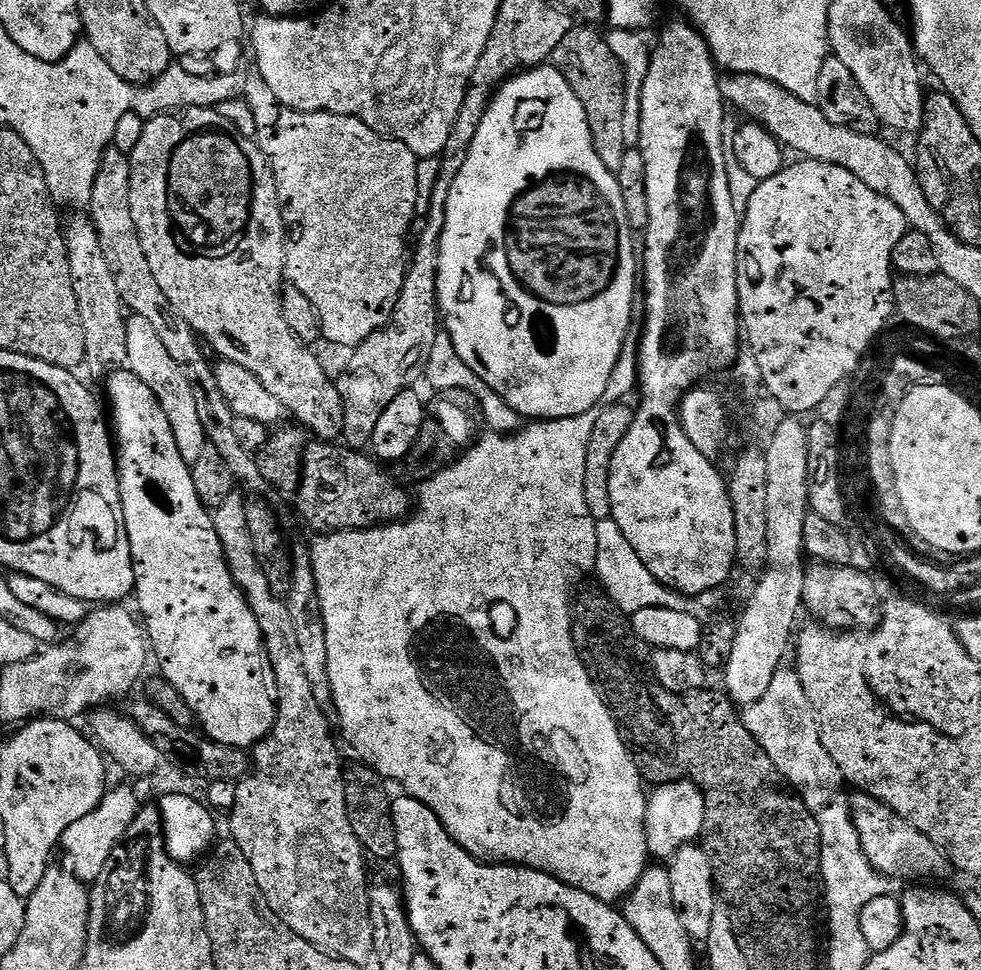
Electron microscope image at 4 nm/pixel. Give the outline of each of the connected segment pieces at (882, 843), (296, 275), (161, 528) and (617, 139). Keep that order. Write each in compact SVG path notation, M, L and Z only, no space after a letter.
M863 790L857 791L855 795L850 800L854 830L858 832L858 842L862 844L862 850L874 870L896 882L944 882L940 880L947 878L950 865L942 849L934 846L934 842L930 842L926 834L906 822L906 818L894 814L894 810L890 810L890 806L886 806L878 798Z
M255 70L248 72L246 90L242 99L252 108L254 123L257 126L254 139L268 159L268 164L272 167L272 173L276 179L278 202L280 212L284 215L286 229L284 275L287 283L298 286L298 290L302 290L305 301L311 308L318 310L320 331L325 341L329 340L332 344L345 344L348 350L355 349L356 345L361 344L370 334L384 328L394 314L394 306L398 302L398 294L402 290L406 271L404 239L408 236L408 227L411 226L412 219L416 216L416 203L420 200L421 161L412 153L410 146L406 146L400 140L391 140L389 136L374 131L370 126L366 126L366 122L353 116L335 116L329 112L295 112L292 108L287 108L285 104L275 103L270 86L266 86L266 78L262 78Z
M116 370L113 372L116 373L108 380L108 400L112 403L110 420L114 425L114 444L118 449L120 497L122 498L122 510L124 511L124 525L126 526L126 534L130 538L132 565L134 566L134 578L136 579L134 601L136 600L137 606L140 607L141 613L139 612L139 615L143 617L142 624L146 629L151 651L154 653L155 659L156 656L160 659L159 675L168 680L170 686L174 686L174 690L178 690L178 694L182 694L182 698L186 698L186 702L190 702L190 710L194 710L196 723L205 736L209 736L219 744L244 748L246 744L244 740L250 739L252 732L267 734L272 729L272 722L276 718L274 692L270 687L269 673L266 671L269 662L264 650L264 635L260 632L258 618L254 614L254 610L244 597L244 591L236 585L230 574L222 550L222 542L218 542L218 530L214 530L212 512L205 508L204 503L198 498L198 490L194 490L191 467L184 461L182 454L178 454L178 442L174 442L174 430L170 430L170 422L166 419L166 414L162 410L158 398L154 398L154 390L150 390L150 386L146 386L146 382L142 382L142 378L138 378L130 371Z
M574 26L558 42L558 50L554 50L551 63L570 82L570 90L578 94L582 106L586 110L586 122L590 126L590 138L594 142L594 150L606 170L616 172L622 166L622 154L625 150L624 143L624 115L630 106L628 92L624 89L626 77L624 68L614 58L607 39L599 36L592 26Z

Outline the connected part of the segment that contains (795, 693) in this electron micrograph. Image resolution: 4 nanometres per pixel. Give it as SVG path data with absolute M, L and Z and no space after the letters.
M787 666L777 670L770 678L766 692L743 709L742 719L762 750L766 750L770 762L774 762L781 777L790 785L791 791L803 800L807 808L819 810L837 799L839 792L836 791L842 785L842 777L834 758L830 758L830 754L826 754L826 746L822 746L820 723L795 670Z

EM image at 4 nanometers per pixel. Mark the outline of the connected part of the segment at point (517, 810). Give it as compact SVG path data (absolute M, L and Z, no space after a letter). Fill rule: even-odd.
M590 411L574 418L558 418L557 420L537 420L528 422L519 430L511 434L484 434L477 439L476 443L469 447L449 468L443 468L435 476L429 476L419 485L420 493L414 496L414 511L407 518L393 522L391 524L381 524L379 528L363 528L360 532L329 532L315 537L316 541L310 544L312 554L312 565L314 566L314 578L318 586L318 602L322 606L322 614L326 622L326 658L328 659L328 673L330 674L330 686L334 694L334 702L338 710L340 719L339 731L344 731L344 736L348 739L348 744L357 752L359 759L373 768L385 781L393 780L396 784L401 784L403 791L422 802L442 822L442 826L463 846L469 854L477 860L485 862L495 862L497 864L518 864L521 868L533 868L539 872L550 874L558 878L566 886L582 890L602 902L615 905L623 901L624 897L632 892L638 878L642 876L645 868L649 867L650 857L648 854L648 843L644 834L645 810L648 808L648 796L646 795L646 781L640 775L638 766L633 762L632 756L628 753L628 748L620 736L618 726L614 722L612 712L604 703L603 696L598 691L595 680L590 678L586 666L580 661L580 651L575 648L575 640L572 637L572 610L570 605L574 600L572 583L576 580L580 568L592 570L597 557L597 535L595 534L596 521L586 510L586 490L584 489L584 479L586 478L586 446L590 442L590 433L594 430L596 412ZM492 604L505 604L510 611L516 615L516 629L508 637L499 636L492 629L492 616L488 611Z

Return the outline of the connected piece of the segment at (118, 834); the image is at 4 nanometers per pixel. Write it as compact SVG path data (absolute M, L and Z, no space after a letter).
M114 788L105 791L100 805L90 810L86 818L78 818L78 822L67 828L60 839L59 847L62 852L64 848L65 858L72 860L72 875L78 877L85 886L95 884L98 874L102 874L102 866L106 866L110 858L110 850L114 850L116 843L129 835L132 823L136 821L136 813L142 807L141 801L136 801L136 796L130 789Z

